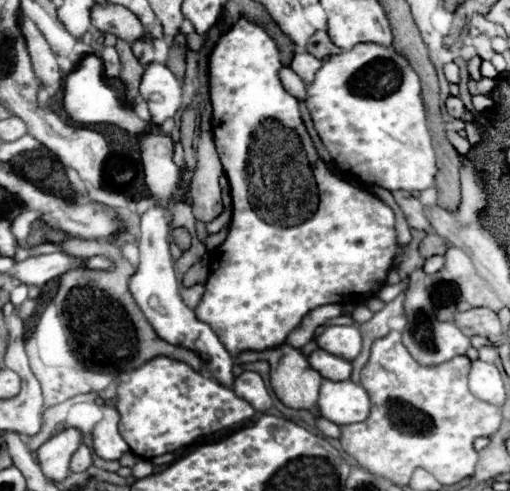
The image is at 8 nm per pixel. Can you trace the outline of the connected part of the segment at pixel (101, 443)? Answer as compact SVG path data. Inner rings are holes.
M102 405L102 419L96 423L92 437L94 437L94 451L98 457L106 461L118 461L126 451L130 451L128 443L118 433L120 413L114 407Z

